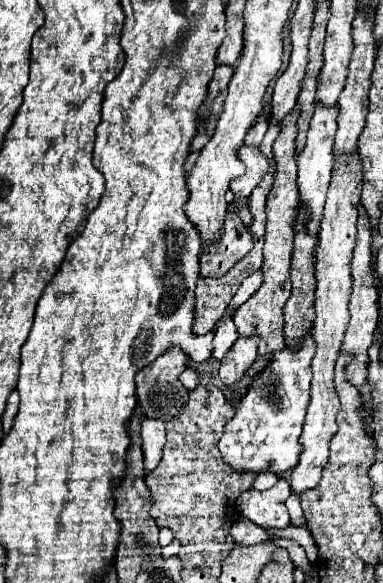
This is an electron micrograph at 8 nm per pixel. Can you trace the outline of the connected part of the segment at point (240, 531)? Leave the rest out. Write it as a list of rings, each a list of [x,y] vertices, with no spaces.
[[[238,518],[238,520],[232,524],[232,532],[230,532],[230,534],[232,534],[234,542],[246,544],[246,546],[260,544],[260,542],[266,542],[266,540],[270,538],[264,528],[256,526],[252,520],[246,520],[246,518]]]

